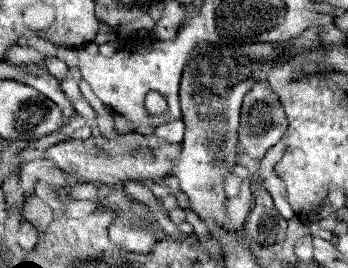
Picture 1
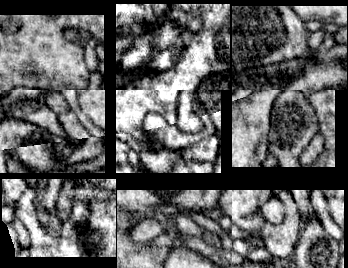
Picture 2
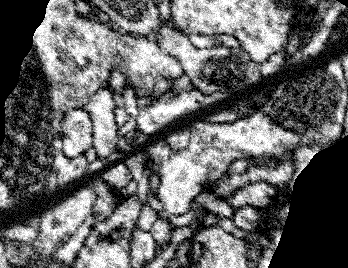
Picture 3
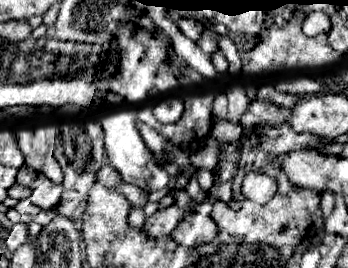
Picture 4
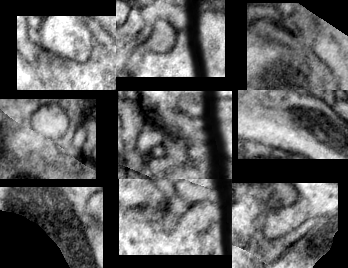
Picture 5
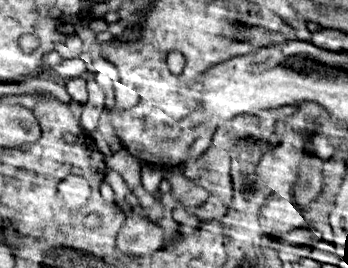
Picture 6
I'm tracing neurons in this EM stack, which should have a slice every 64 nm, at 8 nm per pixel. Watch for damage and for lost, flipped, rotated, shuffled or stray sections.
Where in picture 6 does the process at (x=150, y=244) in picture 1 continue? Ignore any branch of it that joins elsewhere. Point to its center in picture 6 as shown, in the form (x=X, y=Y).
(x=139, y=236)

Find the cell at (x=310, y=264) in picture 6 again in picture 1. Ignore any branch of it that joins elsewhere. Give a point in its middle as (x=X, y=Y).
(x=325, y=251)

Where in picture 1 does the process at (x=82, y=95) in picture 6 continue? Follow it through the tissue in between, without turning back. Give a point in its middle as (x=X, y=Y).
(x=59, y=69)

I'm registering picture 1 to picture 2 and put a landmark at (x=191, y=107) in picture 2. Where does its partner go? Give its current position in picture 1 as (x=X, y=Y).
(x=193, y=89)

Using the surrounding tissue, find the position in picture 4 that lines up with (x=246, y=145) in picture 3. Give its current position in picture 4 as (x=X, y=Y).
(x=157, y=80)

